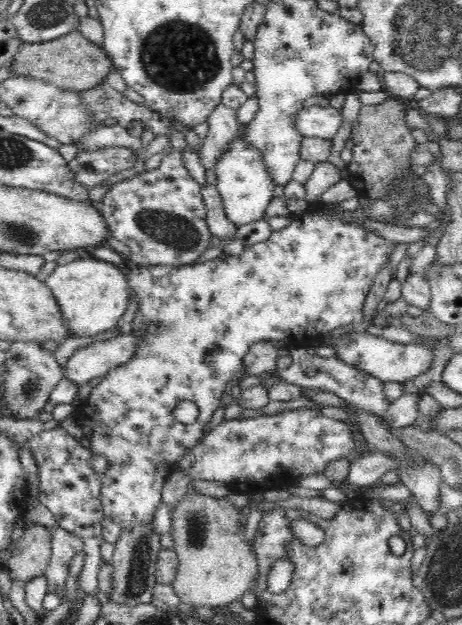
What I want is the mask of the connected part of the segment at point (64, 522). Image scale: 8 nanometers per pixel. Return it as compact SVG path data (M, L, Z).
M60 426L32 437L29 444L38 463L39 501L56 519L57 526L81 538L85 560L78 585L86 595L97 595L98 572L103 562L100 555L102 521L106 517L101 509L101 476L90 465L93 453Z

